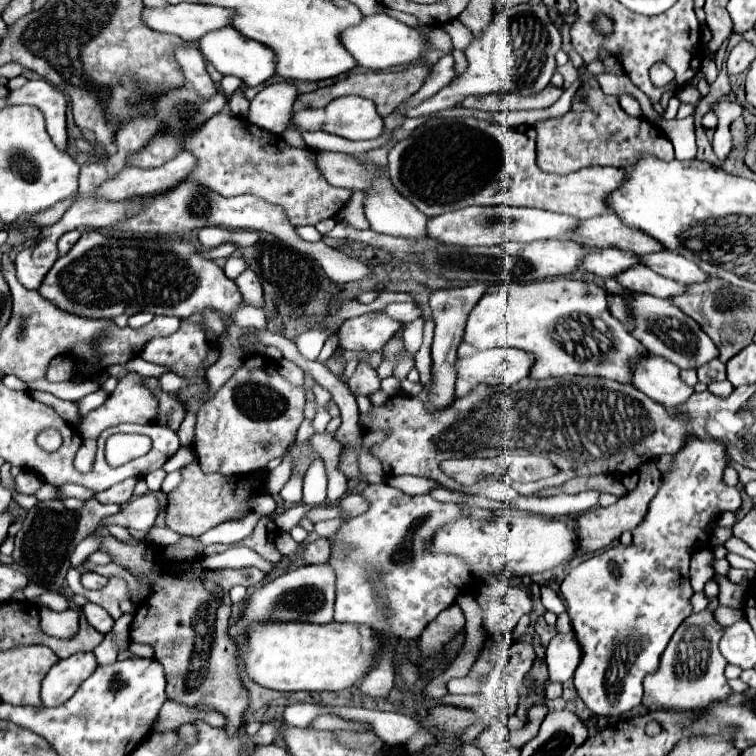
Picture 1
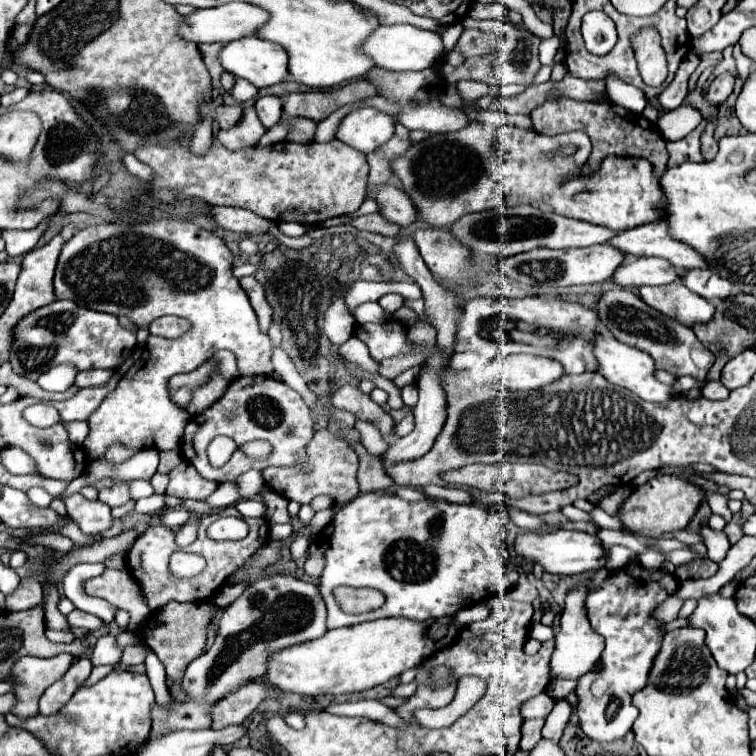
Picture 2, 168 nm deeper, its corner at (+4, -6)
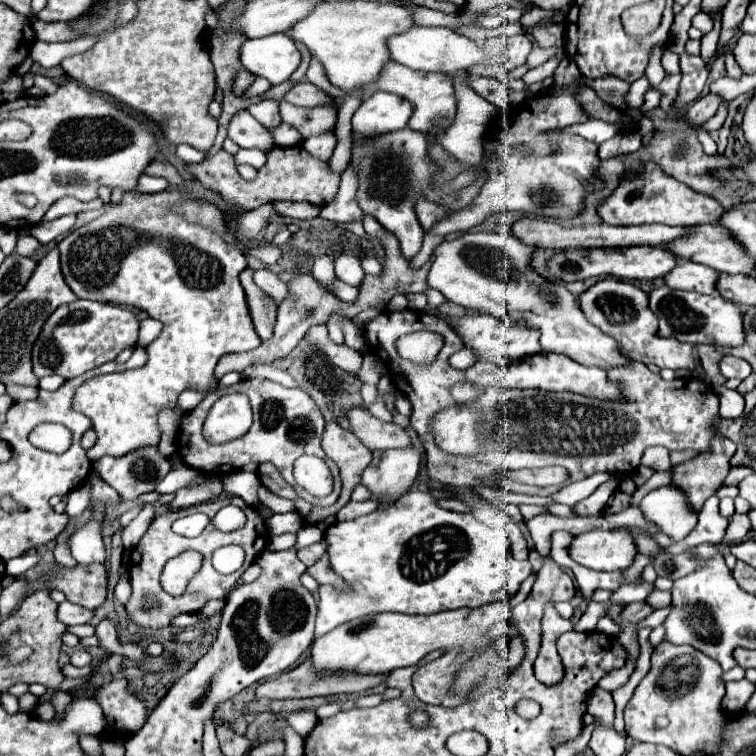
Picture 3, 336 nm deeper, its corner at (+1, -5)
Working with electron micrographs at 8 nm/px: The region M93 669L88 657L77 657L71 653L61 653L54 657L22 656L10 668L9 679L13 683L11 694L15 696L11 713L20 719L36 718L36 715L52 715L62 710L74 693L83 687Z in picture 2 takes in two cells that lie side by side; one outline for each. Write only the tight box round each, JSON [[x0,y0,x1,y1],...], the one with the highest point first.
[[9,653,74,720],[39,656,93,716]]

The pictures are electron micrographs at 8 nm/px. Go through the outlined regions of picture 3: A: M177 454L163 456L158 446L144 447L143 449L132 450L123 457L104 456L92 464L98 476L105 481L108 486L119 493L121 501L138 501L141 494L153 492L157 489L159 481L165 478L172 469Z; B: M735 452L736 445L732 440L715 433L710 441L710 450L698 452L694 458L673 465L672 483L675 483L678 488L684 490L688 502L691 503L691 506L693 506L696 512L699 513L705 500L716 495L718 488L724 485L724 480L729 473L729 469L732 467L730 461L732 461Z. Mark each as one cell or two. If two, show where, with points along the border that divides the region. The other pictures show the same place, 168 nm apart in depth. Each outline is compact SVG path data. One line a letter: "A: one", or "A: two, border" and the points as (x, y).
A: one
B: one

